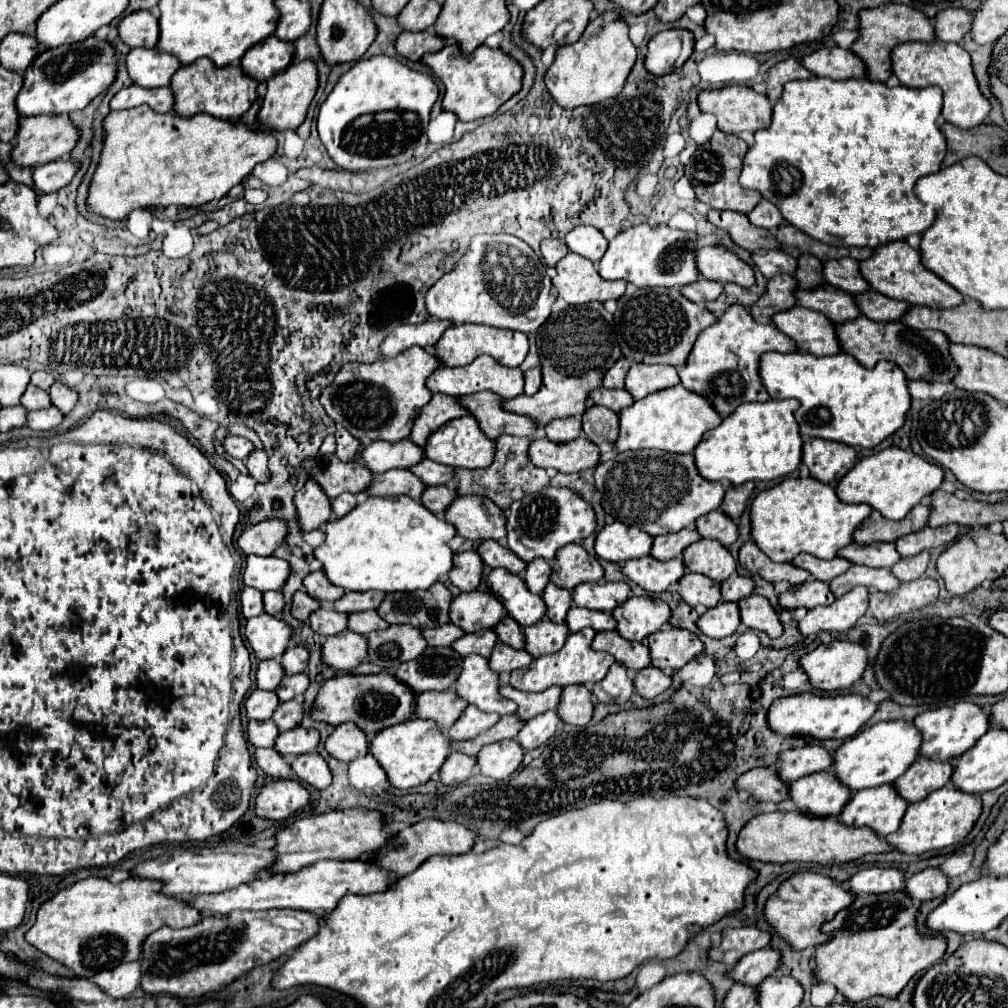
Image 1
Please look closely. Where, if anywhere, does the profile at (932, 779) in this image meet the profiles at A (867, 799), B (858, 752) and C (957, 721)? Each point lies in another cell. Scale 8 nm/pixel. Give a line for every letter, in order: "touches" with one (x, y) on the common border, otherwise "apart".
A: touches (900, 794)
B: touches (907, 770)
C: touches (936, 759)

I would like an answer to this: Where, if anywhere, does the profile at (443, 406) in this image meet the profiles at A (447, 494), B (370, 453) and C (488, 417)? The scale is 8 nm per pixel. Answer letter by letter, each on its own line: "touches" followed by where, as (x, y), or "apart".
A: apart
B: touches (416, 444)
C: touches (463, 406)

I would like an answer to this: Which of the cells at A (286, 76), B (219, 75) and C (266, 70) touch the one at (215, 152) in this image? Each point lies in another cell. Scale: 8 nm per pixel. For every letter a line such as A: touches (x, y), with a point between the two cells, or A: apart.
A: touches (268, 130)
B: touches (208, 114)
C: apart

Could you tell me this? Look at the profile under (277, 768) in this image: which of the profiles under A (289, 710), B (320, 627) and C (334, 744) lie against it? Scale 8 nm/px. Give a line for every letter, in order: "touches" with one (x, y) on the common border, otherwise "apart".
A: apart
B: apart
C: apart

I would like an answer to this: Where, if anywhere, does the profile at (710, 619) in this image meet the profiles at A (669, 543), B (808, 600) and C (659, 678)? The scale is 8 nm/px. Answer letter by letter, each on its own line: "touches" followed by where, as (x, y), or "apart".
A: apart
B: apart
C: apart

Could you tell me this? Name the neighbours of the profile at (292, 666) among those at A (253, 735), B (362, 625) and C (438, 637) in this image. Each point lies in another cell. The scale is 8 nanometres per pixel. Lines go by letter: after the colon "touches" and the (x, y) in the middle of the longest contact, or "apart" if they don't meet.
A: apart
B: apart
C: apart

